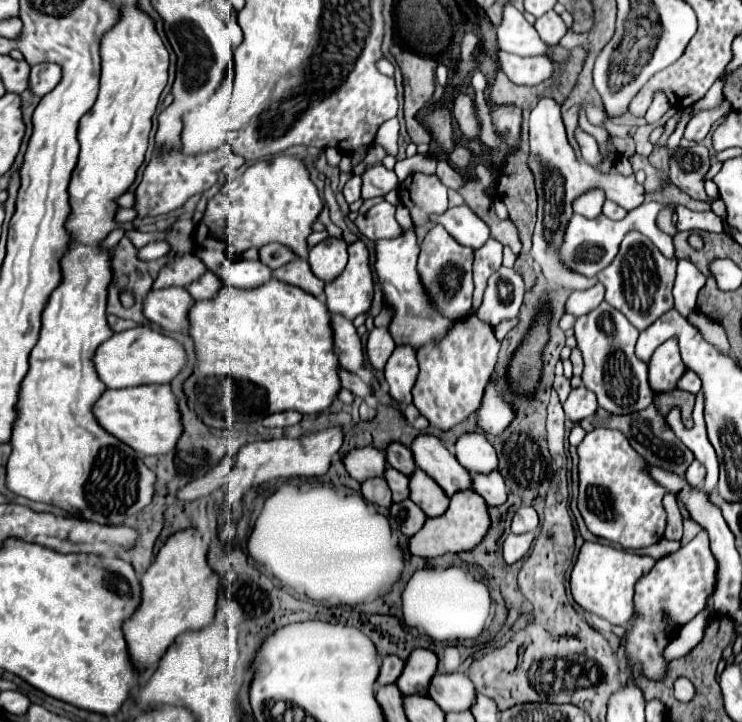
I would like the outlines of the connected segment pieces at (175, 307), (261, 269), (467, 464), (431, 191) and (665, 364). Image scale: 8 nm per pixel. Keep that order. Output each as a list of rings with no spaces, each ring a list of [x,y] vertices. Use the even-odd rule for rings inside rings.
[[[163,289],[163,291],[149,291],[143,303],[143,315],[157,323],[165,331],[187,333],[191,327],[189,311],[193,307],[193,299],[187,289]]]
[[[250,248],[233,261],[226,260],[217,275],[237,289],[255,289],[273,279],[273,269],[259,261],[259,250]]]
[[[467,433],[455,443],[455,457],[471,473],[489,473],[497,469],[497,451],[483,433]]]
[[[421,171],[411,173],[397,187],[399,201],[411,211],[415,227],[429,223],[431,215],[443,215],[449,207],[447,187],[437,175],[425,175]]]
[[[667,339],[663,345],[657,347],[649,361],[649,383],[655,393],[665,393],[675,389],[677,379],[685,373],[685,363],[679,355],[677,339]]]

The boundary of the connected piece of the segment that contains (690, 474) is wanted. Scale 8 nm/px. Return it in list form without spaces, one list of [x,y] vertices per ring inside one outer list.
[[[695,459],[695,461],[689,465],[689,469],[687,469],[687,473],[685,473],[685,479],[687,479],[687,483],[689,483],[691,487],[699,487],[699,485],[703,483],[703,479],[705,479],[705,467]]]

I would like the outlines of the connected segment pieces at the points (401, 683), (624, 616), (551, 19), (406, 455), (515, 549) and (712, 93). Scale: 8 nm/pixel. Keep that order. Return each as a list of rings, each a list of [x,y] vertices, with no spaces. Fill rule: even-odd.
[[[415,649],[397,679],[397,687],[403,695],[427,695],[429,679],[437,671],[437,655],[427,649]]]
[[[585,541],[571,571],[571,595],[575,603],[581,605],[585,611],[599,615],[613,625],[627,625],[631,621],[631,615],[635,613],[635,585],[643,575],[647,575],[655,567],[655,563],[657,561],[653,557],[643,557],[615,549],[611,545]]]
[[[549,11],[543,17],[539,17],[535,21],[535,29],[539,31],[541,39],[551,45],[557,45],[567,33],[567,25],[563,23],[563,19],[555,11]]]
[[[391,443],[391,445],[387,447],[385,455],[387,455],[387,463],[389,463],[391,467],[395,467],[395,469],[401,471],[401,473],[405,473],[407,477],[413,475],[413,471],[415,471],[417,465],[413,463],[413,453],[409,451],[409,447],[405,447],[405,445],[401,445],[401,443]]]
[[[523,533],[523,535],[509,535],[505,539],[505,545],[503,545],[503,557],[507,563],[517,563],[519,559],[523,559],[527,555],[527,551],[531,549],[533,545],[533,539],[537,537],[537,533]]]
[[[717,79],[717,81],[713,83],[713,87],[707,91],[707,95],[693,105],[693,115],[701,113],[701,111],[705,111],[705,109],[715,109],[715,107],[719,107],[719,105],[721,105],[721,99],[723,99],[721,89],[723,89],[723,83],[721,83],[721,79]]]

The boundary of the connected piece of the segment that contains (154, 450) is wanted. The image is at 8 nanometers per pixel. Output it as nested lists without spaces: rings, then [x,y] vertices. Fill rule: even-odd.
[[[139,385],[139,387],[127,387],[127,389],[117,389],[117,391],[105,391],[101,399],[95,403],[93,413],[105,431],[133,447],[141,455],[165,455],[177,447],[177,439],[181,437],[181,413],[177,407],[177,397],[171,389],[171,385]]]

